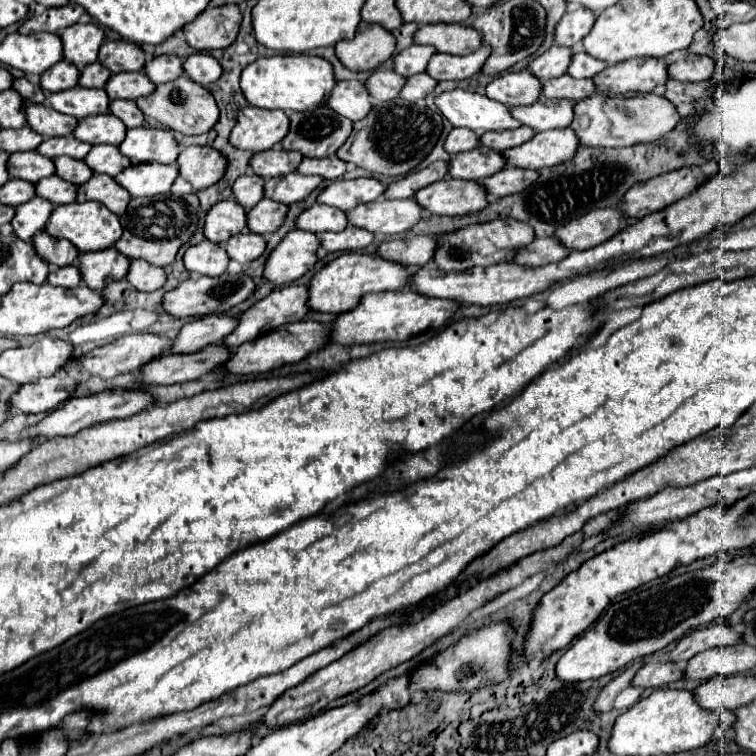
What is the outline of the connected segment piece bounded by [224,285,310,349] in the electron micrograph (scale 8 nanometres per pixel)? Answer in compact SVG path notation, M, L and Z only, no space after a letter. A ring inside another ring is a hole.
M290 285L284 289L274 289L268 297L264 297L262 301L254 303L250 309L246 309L240 315L240 325L234 329L234 333L228 335L228 339L224 339L226 345L232 345L234 349L240 347L246 341L254 341L260 335L264 335L264 331L272 331L278 329L284 323L292 323L292 321L300 321L304 319L304 315L310 313L310 305L308 305L308 285Z

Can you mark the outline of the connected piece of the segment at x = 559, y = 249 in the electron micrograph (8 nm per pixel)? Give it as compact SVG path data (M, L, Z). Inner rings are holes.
M546 237L546 239L534 239L532 245L528 245L528 249L522 249L520 253L516 253L514 261L518 265L538 267L538 265L562 261L568 255L570 255L570 249L564 247L556 237Z

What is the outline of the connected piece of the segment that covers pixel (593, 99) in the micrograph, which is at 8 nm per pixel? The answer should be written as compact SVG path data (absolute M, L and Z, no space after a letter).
M656 93L638 95L590 95L574 103L572 129L582 145L588 147L628 147L636 143L652 143L670 133L680 121L680 113L672 101Z

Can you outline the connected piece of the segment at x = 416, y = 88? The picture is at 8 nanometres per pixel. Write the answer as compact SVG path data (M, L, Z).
M426 71L420 75L412 75L412 77L408 77L404 89L400 91L400 97L406 101L412 101L412 103L418 103L428 93L432 93L436 85L438 85L438 81L434 77L430 77Z

